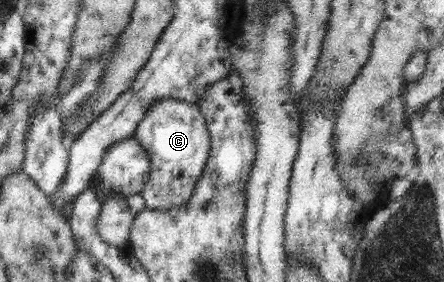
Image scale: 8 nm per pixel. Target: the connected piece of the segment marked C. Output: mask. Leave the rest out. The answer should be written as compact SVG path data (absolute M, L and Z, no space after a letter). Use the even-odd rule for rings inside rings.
M173 98L159 100L148 109L133 136L140 141L142 148L150 157L148 180L140 191L145 200L145 208L158 211L182 206L190 199L210 154L210 133L206 128L206 119L198 105Z

